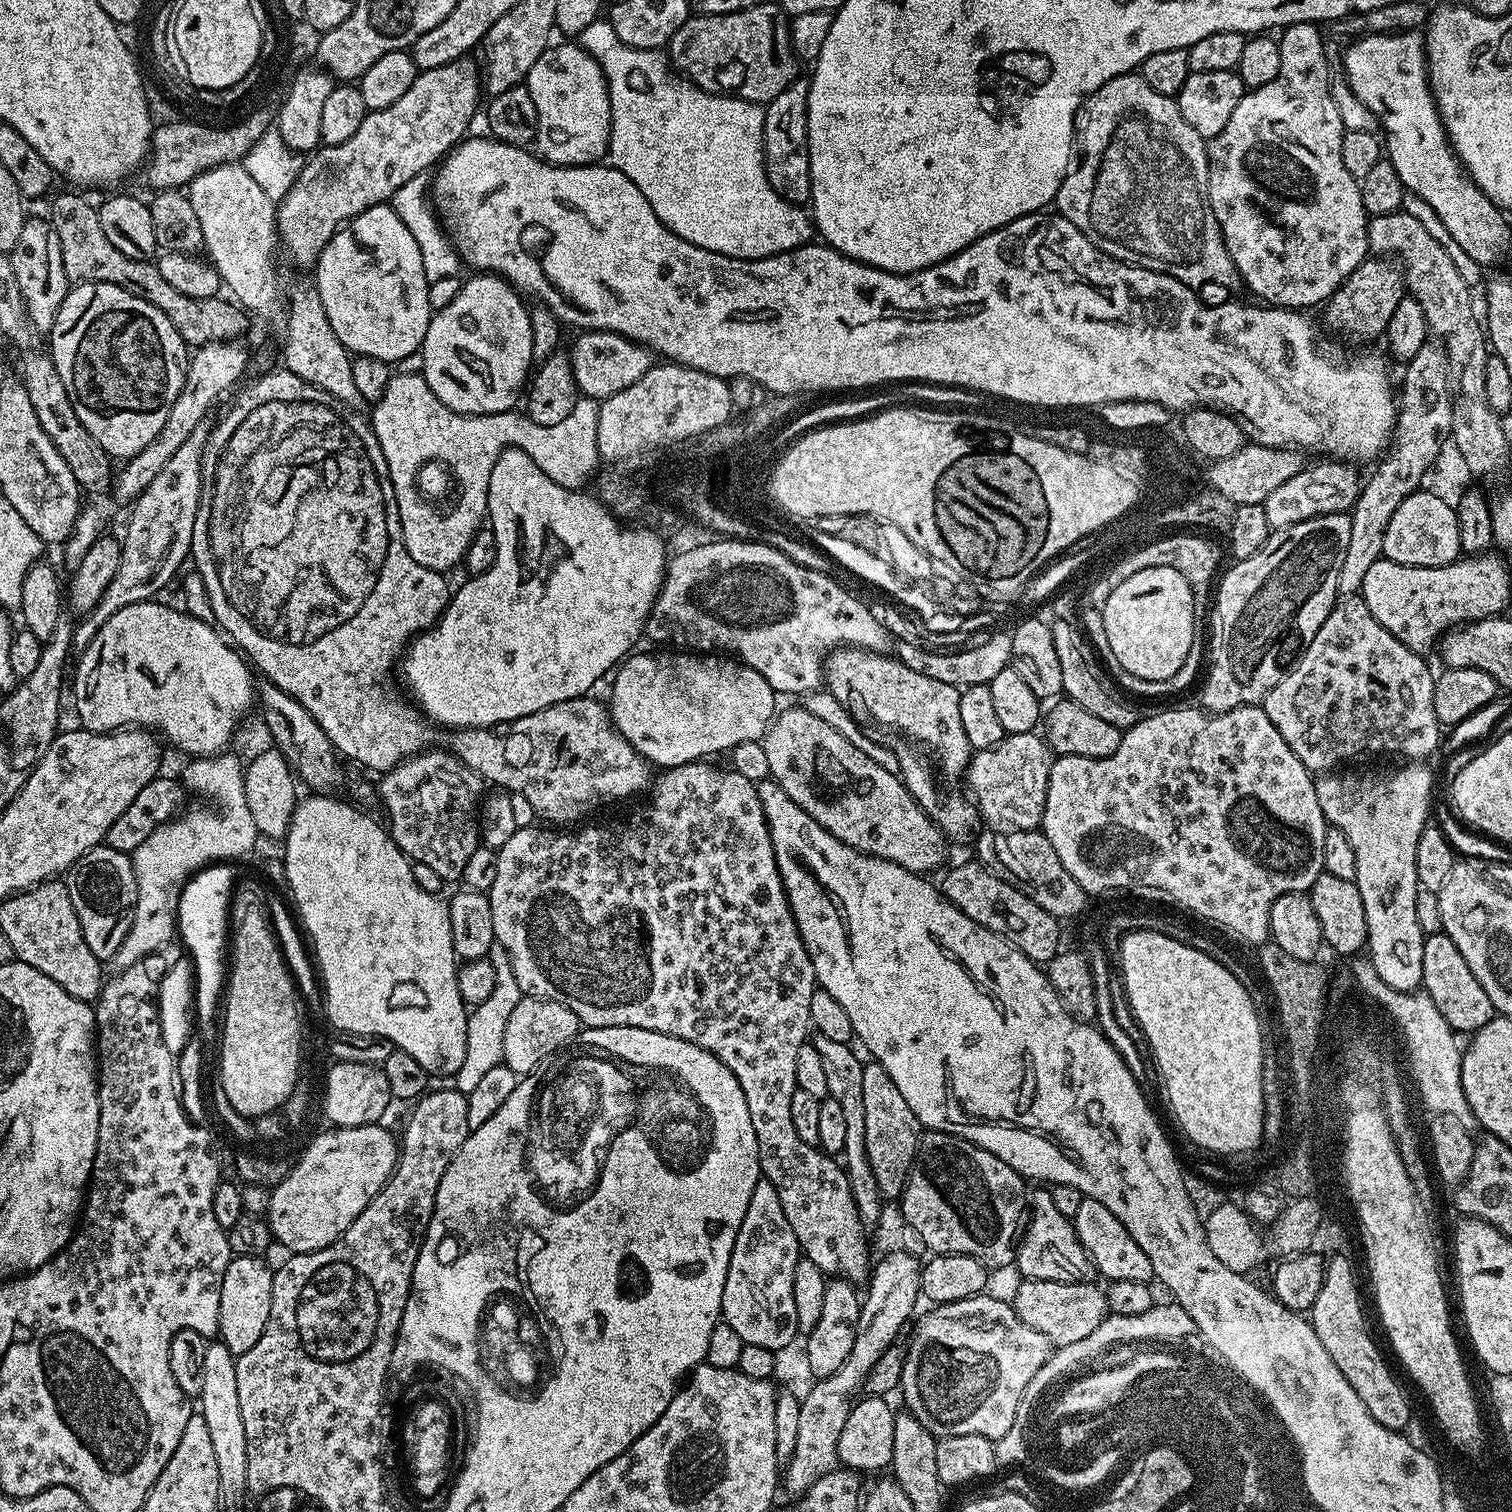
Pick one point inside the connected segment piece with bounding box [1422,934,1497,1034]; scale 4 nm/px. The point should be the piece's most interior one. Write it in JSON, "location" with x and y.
{"location":[1451,985]}

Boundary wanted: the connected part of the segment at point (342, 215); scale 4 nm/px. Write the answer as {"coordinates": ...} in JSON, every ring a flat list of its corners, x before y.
{"coordinates":[[472,58,455,60,437,68,425,68,417,71,414,82,410,82,410,90,406,90,394,106,369,111,354,138,346,138,346,142,341,144,330,144,313,151,303,161,294,186,276,204,276,231,283,255,285,252,298,267,311,269,341,225,370,206,391,201,393,194,406,186,410,178,423,176,435,169,469,135,468,127,480,104,480,92,482,72]]}

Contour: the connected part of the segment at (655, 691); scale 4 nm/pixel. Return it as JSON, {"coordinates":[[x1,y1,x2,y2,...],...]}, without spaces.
{"coordinates":[[652,650,656,652,644,652,641,656,632,654,627,657,615,669,614,677,616,681,612,684,612,704,610,703,610,715,612,725,622,734,622,738,626,738,626,742,630,742,630,746,634,746,634,750,638,750,648,761,649,765,657,766,667,770,677,768,683,764,695,764,703,761,705,758,712,758,715,752,727,753,729,750,736,748,742,742,750,742,751,740,760,740,764,733,767,732,769,724,772,723,777,715,776,700,778,693,772,689,770,682,766,682,766,678,762,678,762,674,758,674,758,670,754,670,749,664,745,664,736,658,729,658,724,654,701,654,691,650]]}

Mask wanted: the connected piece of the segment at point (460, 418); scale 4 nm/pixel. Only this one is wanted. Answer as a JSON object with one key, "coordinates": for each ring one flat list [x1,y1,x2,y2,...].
{"coordinates":[[399,373,390,378,382,398,375,401,373,408,376,409,370,415,372,433,384,455,388,477,396,494,406,550,410,558,418,562,418,566,426,566,441,574,463,561,470,542,486,520,486,516,476,516,476,500,480,500,480,456,500,456,506,448,517,448,530,454,530,458,538,462,538,470,554,478,554,482,563,488,593,479,597,471,596,464,601,463,598,450,600,404,591,398,577,399,570,415,555,426,538,426,538,422,520,410,512,410,506,416,497,417,467,416,455,412,436,397,423,375]]}

